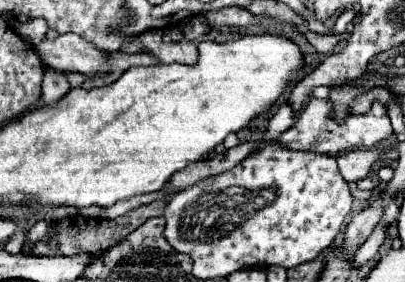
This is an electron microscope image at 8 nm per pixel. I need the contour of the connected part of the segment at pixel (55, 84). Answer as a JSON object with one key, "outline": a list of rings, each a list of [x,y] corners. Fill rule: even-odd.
{"outline":[[[46,71],[42,81],[42,99],[46,105],[52,105],[60,101],[70,91],[70,83],[66,81],[66,75],[60,71]]]}

